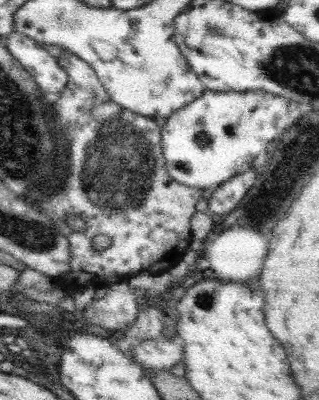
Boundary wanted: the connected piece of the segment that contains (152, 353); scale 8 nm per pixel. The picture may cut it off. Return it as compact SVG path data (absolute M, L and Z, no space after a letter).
M163 337L131 344L131 353L134 361L143 369L155 371L170 371L184 359L182 344Z

